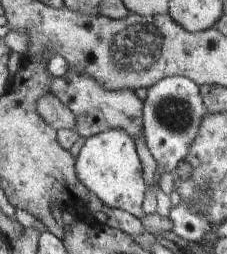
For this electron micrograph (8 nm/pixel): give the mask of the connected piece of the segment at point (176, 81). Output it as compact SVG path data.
M167 76L148 88L146 100L143 101L143 133L157 167L163 170L160 177L163 173L174 173L178 163L186 158L198 134L200 121L206 113L208 113L207 108L199 93L199 86L185 76Z

